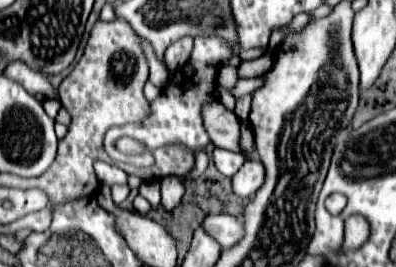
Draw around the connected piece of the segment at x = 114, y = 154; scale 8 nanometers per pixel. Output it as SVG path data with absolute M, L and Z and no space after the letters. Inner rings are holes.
M196 36L194 38L194 48L190 58L186 60L186 64L182 64L170 78L170 82L162 88L162 94L150 102L150 110L144 116L142 122L134 122L134 124L126 124L126 126L116 126L110 128L106 132L104 138L104 150L106 154L114 160L114 162L126 162L138 168L146 168L152 166L152 154L142 154L142 156L126 156L122 152L118 152L114 148L114 142L120 136L130 136L136 138L140 142L146 144L148 150L154 148L162 148L162 146L186 146L186 150L190 152L200 152L200 150L208 150L208 146L212 144L206 126L204 126L204 118L202 118L202 108L210 102L216 100L216 74L220 70L220 66L224 62L228 62L234 56L234 46L220 38L220 36ZM176 86L182 88L182 94L176 94Z

